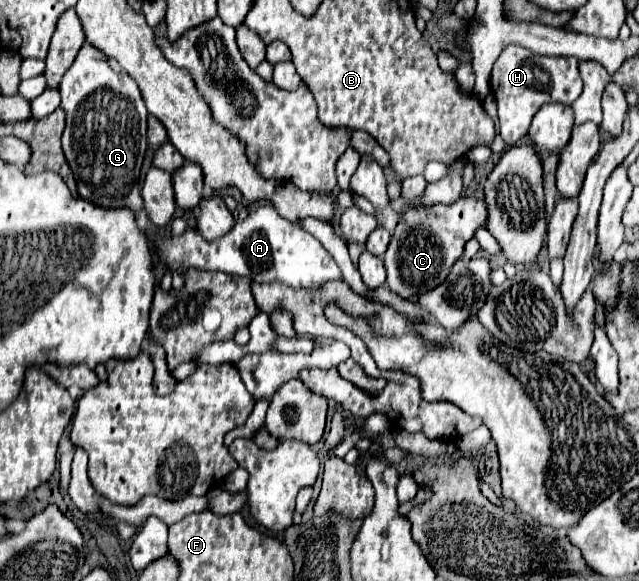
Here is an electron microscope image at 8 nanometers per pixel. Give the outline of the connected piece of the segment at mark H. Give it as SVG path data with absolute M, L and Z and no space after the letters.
M508 45L500 57L494 63L492 69L492 93L498 105L498 119L500 119L500 135L506 145L514 145L520 137L528 133L528 127L532 123L532 117L544 103L564 103L570 105L576 101L576 97L582 93L582 79L578 75L578 61L574 57L544 57L544 55L534 55L530 49L518 47L518 45Z

